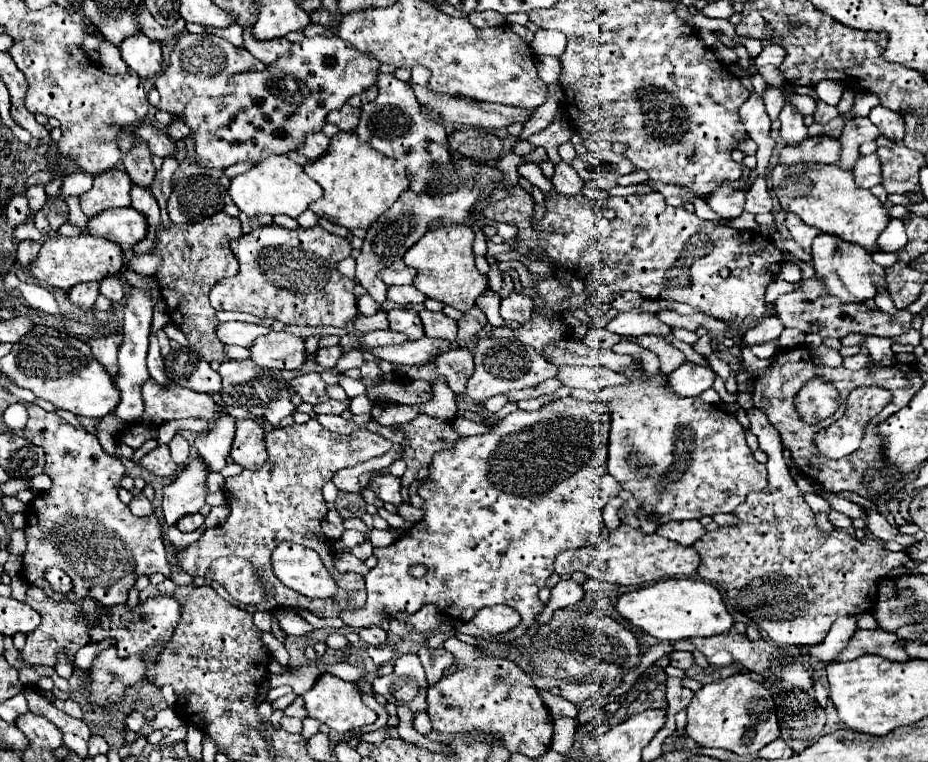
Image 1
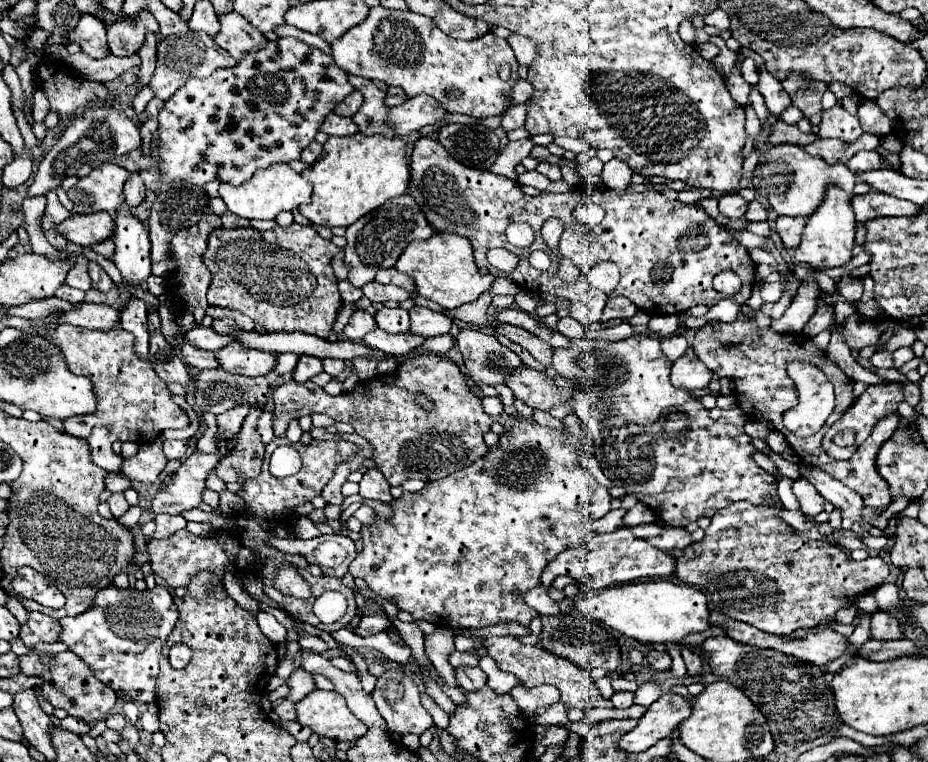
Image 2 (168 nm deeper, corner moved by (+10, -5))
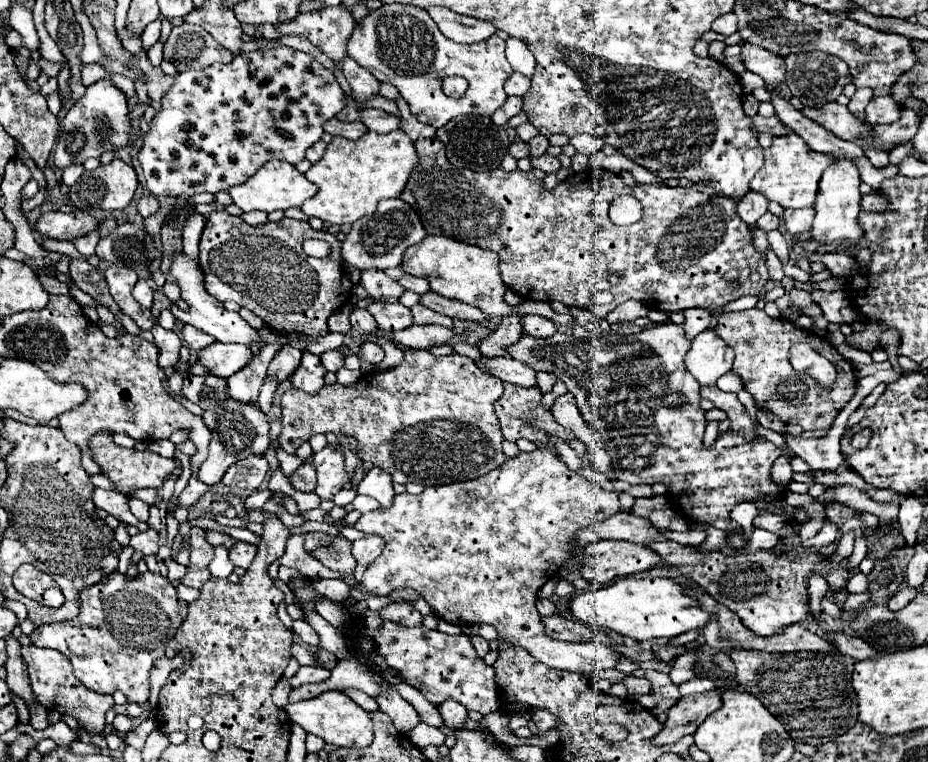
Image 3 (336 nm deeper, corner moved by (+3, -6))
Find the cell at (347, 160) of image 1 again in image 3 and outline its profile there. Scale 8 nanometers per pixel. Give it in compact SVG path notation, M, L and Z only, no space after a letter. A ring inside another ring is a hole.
M400 129L386 135L368 131L356 141L334 137L324 157L306 171L306 179L318 185L318 193L310 197L310 201L304 201L302 211L308 217L318 217L330 225L354 223L360 217L374 213L382 199L400 197L416 163L418 153L414 141Z

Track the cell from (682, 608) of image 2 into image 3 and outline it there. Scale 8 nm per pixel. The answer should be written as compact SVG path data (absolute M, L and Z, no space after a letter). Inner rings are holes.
M664 577L618 579L612 585L576 595L570 603L570 611L582 623L588 623L592 627L612 629L636 641L670 639L690 629L700 631L710 621L708 613L700 607L700 603L694 597L684 595L682 585L678 585L674 579L664 579Z

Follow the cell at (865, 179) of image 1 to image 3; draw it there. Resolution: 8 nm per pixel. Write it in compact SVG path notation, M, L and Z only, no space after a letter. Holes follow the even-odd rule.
M866 149L864 153L874 167L884 167L884 165L890 163L888 161L888 151L884 151L884 149Z

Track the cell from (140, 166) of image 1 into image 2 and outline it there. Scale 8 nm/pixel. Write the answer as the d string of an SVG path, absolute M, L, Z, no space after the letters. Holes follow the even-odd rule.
M133 172L131 178L129 178L127 184L125 184L125 204L127 204L129 208L135 208L135 206L139 206L143 200L145 200L143 180L139 178L137 172Z

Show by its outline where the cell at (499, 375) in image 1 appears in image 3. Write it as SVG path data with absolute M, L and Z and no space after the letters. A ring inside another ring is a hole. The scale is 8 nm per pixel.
M510 315L510 317L502 317L500 327L492 335L488 335L480 343L476 343L476 347L478 347L480 355L486 357L486 359L490 359L490 357L506 357L506 349L510 345L514 345L520 337L522 337L520 317Z

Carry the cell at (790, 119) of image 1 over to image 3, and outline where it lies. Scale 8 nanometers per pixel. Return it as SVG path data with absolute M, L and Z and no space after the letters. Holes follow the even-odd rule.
M744 43L742 61L744 61L746 69L756 73L756 75L760 75L770 89L780 89L780 85L786 79L784 59L780 55L770 53L768 49Z

